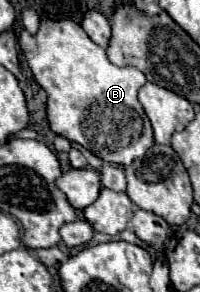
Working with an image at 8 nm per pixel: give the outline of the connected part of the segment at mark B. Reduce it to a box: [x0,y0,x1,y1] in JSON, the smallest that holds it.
[19,16,153,166]

